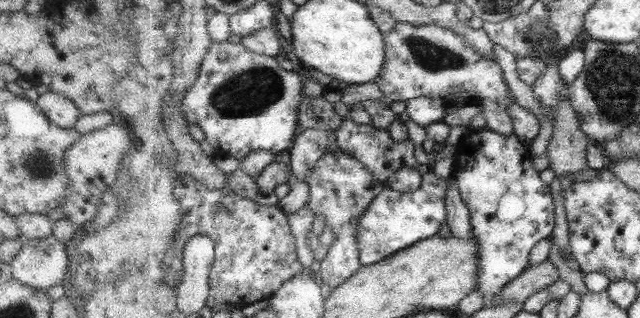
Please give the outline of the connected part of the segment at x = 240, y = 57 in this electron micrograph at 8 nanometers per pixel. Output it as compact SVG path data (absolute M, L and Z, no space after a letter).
M241 42L215 43L205 55L199 78L183 99L182 110L190 123L198 125L205 133L205 139L215 148L220 148L242 163L253 151L269 151L275 155L287 153L297 137L299 112L303 101L302 75L281 69L277 57L269 57L251 52Z

